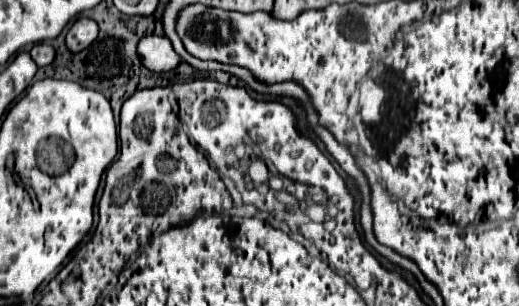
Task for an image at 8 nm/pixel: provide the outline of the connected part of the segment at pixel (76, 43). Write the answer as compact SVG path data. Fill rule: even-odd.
M79 18L73 22L73 26L69 28L67 36L65 36L65 44L71 52L81 52L85 50L95 38L97 38L97 22L91 18Z

